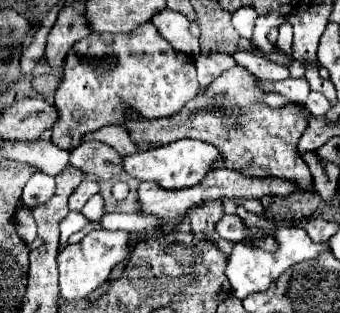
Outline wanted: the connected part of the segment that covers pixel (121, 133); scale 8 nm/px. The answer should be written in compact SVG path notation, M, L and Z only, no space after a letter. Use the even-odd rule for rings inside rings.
M102 127L98 131L92 131L88 135L82 137L82 143L84 141L100 141L112 149L116 149L120 155L132 155L138 151L138 145L130 139L130 133L126 127Z

